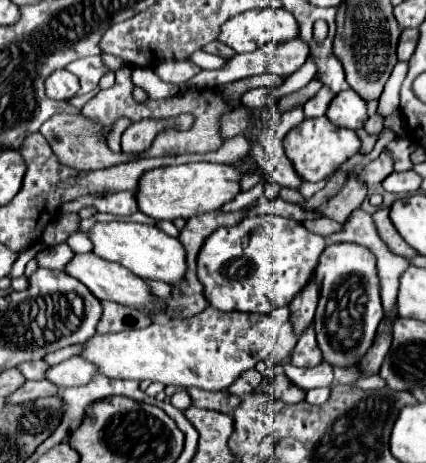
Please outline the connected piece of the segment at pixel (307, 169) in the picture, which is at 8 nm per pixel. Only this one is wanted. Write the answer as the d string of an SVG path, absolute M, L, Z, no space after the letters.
M326 115L322 117L312 117L312 119L304 119L300 125L296 125L294 129L290 129L284 137L284 149L286 149L286 157L292 161L296 173L304 179L304 181L322 181L326 179L330 173L334 173L348 157L356 155L360 149L360 137L356 135L356 131L352 129L344 129L334 125Z

